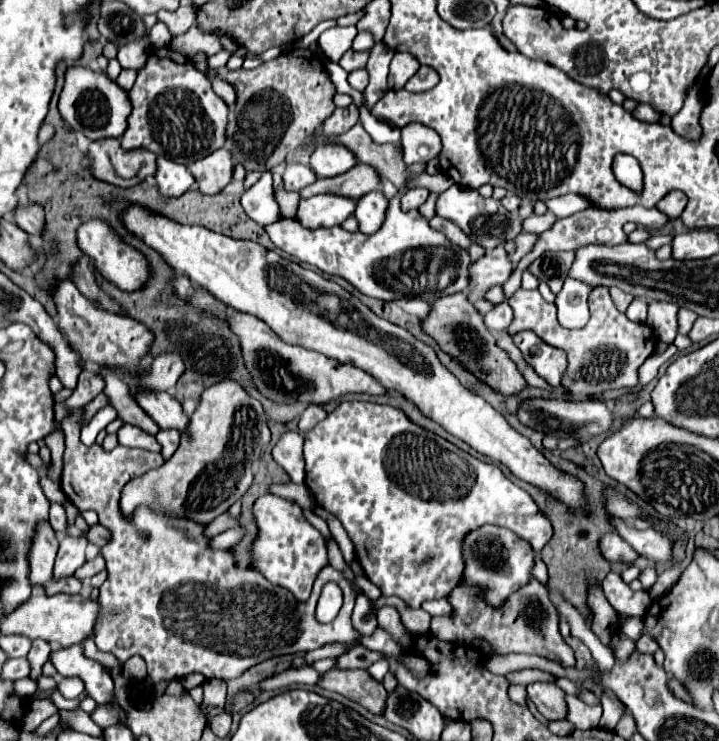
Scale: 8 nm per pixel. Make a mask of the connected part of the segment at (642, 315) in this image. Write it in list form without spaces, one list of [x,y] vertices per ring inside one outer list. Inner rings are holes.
[[[635,299],[629,305],[626,316],[635,323],[645,323],[648,314],[648,304],[642,304],[642,301]]]

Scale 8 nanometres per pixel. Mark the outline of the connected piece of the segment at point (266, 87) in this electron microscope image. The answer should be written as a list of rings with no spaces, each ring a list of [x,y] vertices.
[[[288,51],[278,55],[272,61],[262,63],[260,67],[246,71],[246,69],[236,69],[236,71],[226,71],[220,69],[220,75],[234,87],[236,91],[236,105],[230,107],[228,115],[228,127],[226,127],[226,139],[234,139],[234,149],[232,155],[238,163],[244,165],[246,171],[270,171],[276,165],[284,163],[284,157],[288,151],[300,147],[312,133],[314,129],[334,113],[334,85],[328,77],[328,71],[324,69],[322,61],[312,53],[312,51]]]

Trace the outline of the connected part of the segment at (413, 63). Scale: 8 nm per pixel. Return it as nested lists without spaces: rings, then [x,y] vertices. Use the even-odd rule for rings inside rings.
[[[396,53],[390,63],[390,75],[388,75],[388,87],[390,89],[402,89],[410,75],[418,71],[420,63],[408,55],[408,53]]]

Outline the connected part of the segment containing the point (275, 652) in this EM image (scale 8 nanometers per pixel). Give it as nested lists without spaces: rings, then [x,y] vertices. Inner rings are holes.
[[[82,409],[74,411],[68,419],[62,421],[64,433],[66,433],[66,453],[64,453],[64,473],[62,473],[62,489],[66,497],[80,509],[92,509],[98,513],[98,523],[110,531],[108,543],[100,549],[104,561],[106,561],[106,571],[108,579],[100,587],[100,597],[98,597],[98,619],[94,627],[94,641],[98,649],[110,651],[116,655],[118,661],[128,661],[132,655],[142,655],[148,665],[146,679],[136,681],[132,685],[132,701],[136,695],[136,701],[152,699],[154,697],[154,687],[160,681],[172,681],[180,679],[188,673],[202,673],[208,679],[236,679],[250,667],[270,659],[270,657],[280,657],[288,653],[306,653],[312,649],[318,649],[330,641],[340,641],[348,643],[356,639],[356,631],[352,629],[350,615],[354,607],[356,593],[350,587],[350,583],[332,567],[324,567],[314,583],[312,595],[306,603],[298,603],[292,593],[284,591],[282,587],[274,587],[268,583],[260,573],[254,569],[236,569],[234,559],[228,551],[212,551],[208,547],[208,539],[202,535],[204,525],[186,521],[186,519],[170,519],[170,517],[160,517],[154,515],[150,509],[140,507],[134,513],[132,521],[126,521],[120,511],[118,511],[118,499],[122,487],[134,479],[144,475],[146,471],[160,467],[164,463],[162,455],[158,453],[148,453],[144,449],[126,449],[126,447],[116,447],[114,451],[106,453],[100,445],[86,447],[80,443],[80,427],[82,427]],[[146,533],[148,537],[142,539],[140,535]],[[326,583],[336,583],[340,585],[344,593],[344,603],[338,613],[338,617],[322,625],[314,619],[314,607],[320,597],[320,591]]]

